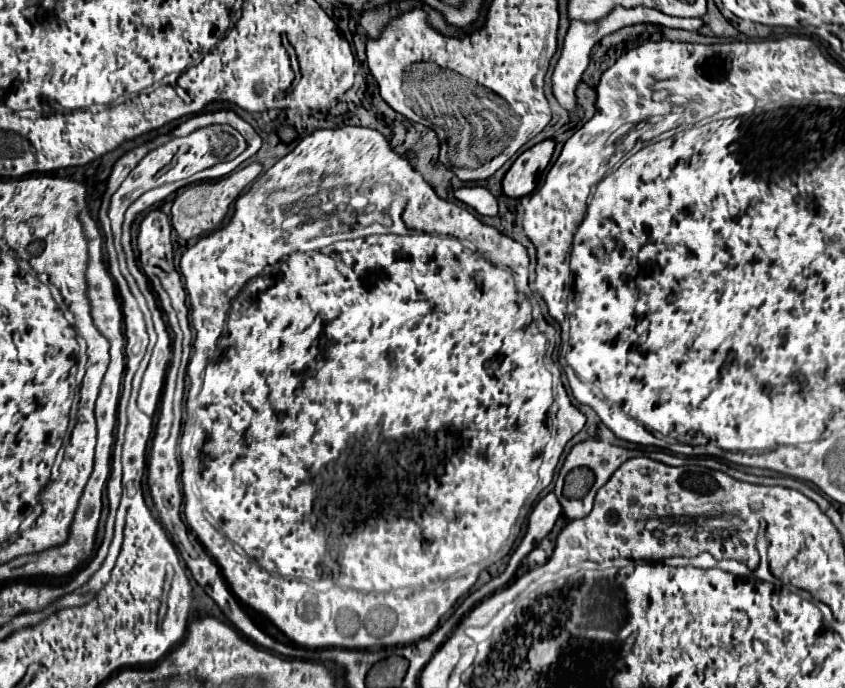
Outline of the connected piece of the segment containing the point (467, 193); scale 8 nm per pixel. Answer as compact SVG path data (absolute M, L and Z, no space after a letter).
M480 185L460 187L454 191L454 195L456 195L456 199L460 199L468 207L476 209L476 213L480 213L484 217L496 217L498 215L498 203L486 187L480 187Z

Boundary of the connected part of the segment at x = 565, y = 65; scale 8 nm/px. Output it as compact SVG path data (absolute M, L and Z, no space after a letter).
M616 7L614 13L608 13L604 19L600 21L594 21L594 23L582 23L582 21L572 21L570 23L570 29L566 33L566 39L564 39L564 49L562 49L562 55L554 67L554 73L552 73L552 93L556 97L556 101L568 111L568 113L576 113L576 87L580 83L580 77L582 73L588 69L590 65L590 55L592 55L592 49L594 45L604 37L604 35L610 35L622 27L628 27L628 25L638 25L638 23L654 23L654 25L662 25L662 27L670 27L670 29L686 29L686 31L700 31L704 27L704 21L702 19L680 19L680 17L670 17L670 15L664 15L656 9L648 9L648 7L634 7L634 9L624 9L624 7Z

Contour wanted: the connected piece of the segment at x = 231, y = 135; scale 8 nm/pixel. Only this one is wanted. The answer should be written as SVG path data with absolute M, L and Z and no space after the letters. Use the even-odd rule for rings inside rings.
M208 125L208 127L202 127L186 137L178 137L178 139L172 139L170 143L166 145L160 145L158 149L152 149L132 171L130 175L122 181L122 185L116 189L116 193L112 195L110 199L110 209L108 209L108 217L112 221L112 233L114 233L114 245L116 245L116 251L118 251L118 259L120 259L120 271L122 275L126 277L128 285L130 285L130 291L132 295L136 297L138 305L140 305L140 311L144 313L144 319L146 319L146 327L148 327L148 335L150 335L150 345L148 345L148 353L152 351L154 343L156 343L156 333L154 333L154 325L152 325L152 317L150 317L150 311L146 307L146 301L134 281L134 277L130 275L130 271L126 269L126 261L124 261L124 253L122 253L122 247L120 247L120 227L122 227L122 219L124 219L124 211L128 209L128 205L134 201L134 197L142 195L142 191L148 191L148 189L154 189L154 187L160 187L160 185L166 185L166 183L172 183L172 181L178 181L178 179L184 179L184 177L190 177L202 169L208 169L216 163L222 163L222 161L230 161L234 157L238 157L242 151L246 149L246 139L232 127L232 125Z

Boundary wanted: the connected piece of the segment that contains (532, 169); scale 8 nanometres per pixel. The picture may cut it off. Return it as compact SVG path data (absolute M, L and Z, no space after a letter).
M546 139L542 143L536 143L534 147L526 149L514 165L508 169L508 173L502 179L504 193L508 197L526 197L534 191L538 175L546 169L550 157L554 153L554 141Z

